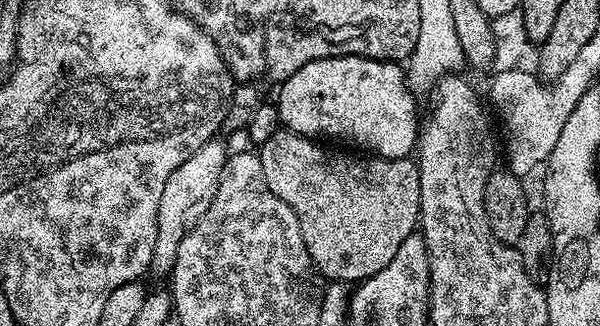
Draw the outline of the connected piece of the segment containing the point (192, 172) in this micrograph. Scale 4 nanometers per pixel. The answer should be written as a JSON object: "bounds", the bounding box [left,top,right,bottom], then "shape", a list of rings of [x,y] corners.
{"bounds":[151,138,228,277],"shape":[[[213,138],[198,146],[198,150],[194,150],[194,154],[190,154],[190,158],[186,158],[174,174],[170,174],[162,190],[162,202],[158,202],[158,238],[154,240],[151,275],[171,277],[172,267],[178,258],[178,246],[182,246],[182,238],[188,229],[199,222],[206,210],[210,210],[210,202],[214,202],[214,194],[218,194],[218,182],[228,157],[225,141]]]}

